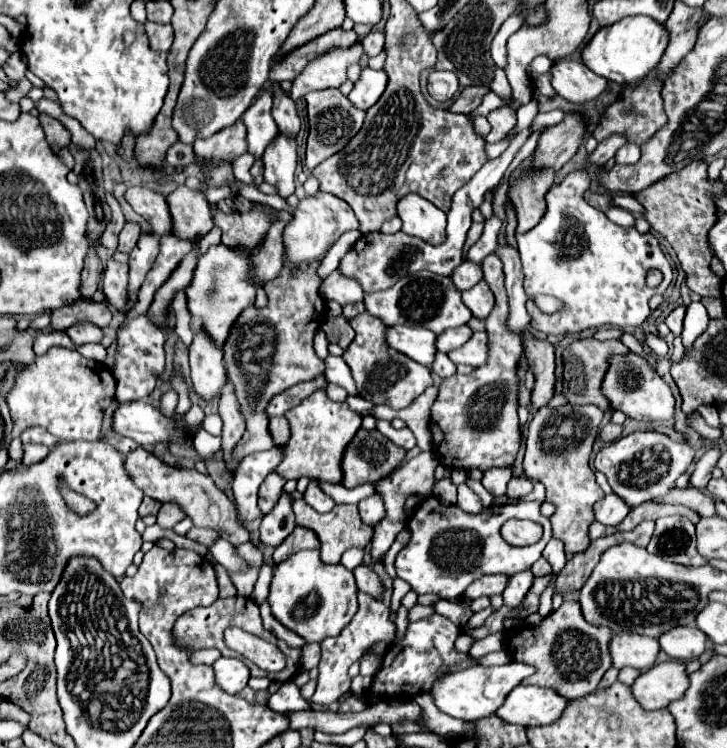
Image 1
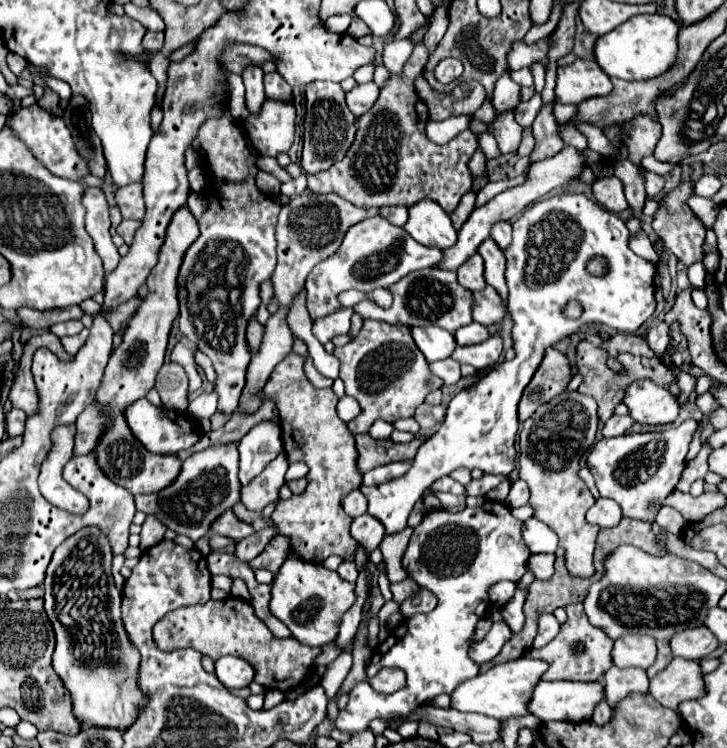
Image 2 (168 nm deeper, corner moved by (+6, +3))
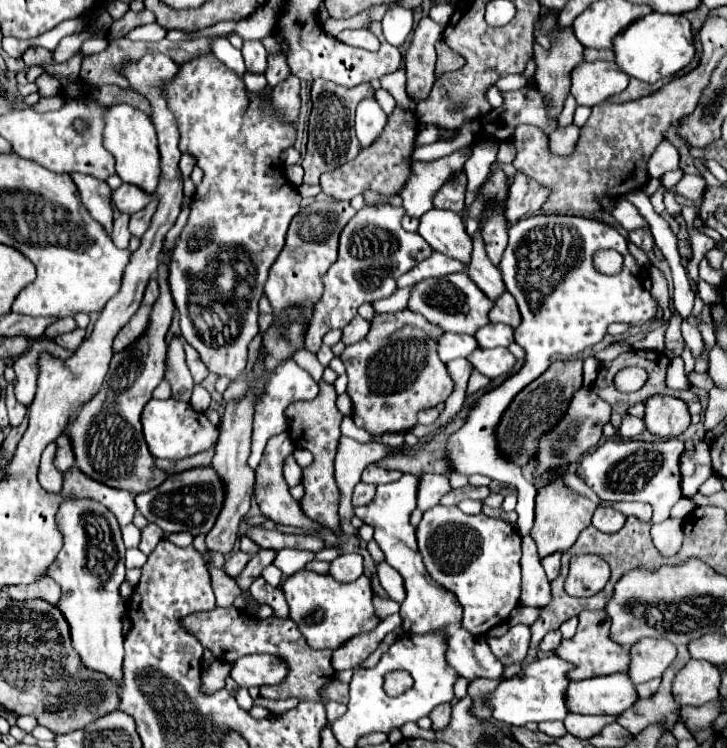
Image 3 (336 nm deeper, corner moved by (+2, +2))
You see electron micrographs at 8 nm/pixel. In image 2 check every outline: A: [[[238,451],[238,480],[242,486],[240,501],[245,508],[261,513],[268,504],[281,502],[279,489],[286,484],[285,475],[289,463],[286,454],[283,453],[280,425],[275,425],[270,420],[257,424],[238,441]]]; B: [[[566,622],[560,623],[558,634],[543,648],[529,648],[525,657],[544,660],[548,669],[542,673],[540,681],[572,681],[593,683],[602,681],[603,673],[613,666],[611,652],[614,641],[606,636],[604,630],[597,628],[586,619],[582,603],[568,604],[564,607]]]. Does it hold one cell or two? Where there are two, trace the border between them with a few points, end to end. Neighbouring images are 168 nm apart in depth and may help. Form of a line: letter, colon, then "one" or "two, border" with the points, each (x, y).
A: two, border (282, 451), (250, 483), (242, 487)
B: one

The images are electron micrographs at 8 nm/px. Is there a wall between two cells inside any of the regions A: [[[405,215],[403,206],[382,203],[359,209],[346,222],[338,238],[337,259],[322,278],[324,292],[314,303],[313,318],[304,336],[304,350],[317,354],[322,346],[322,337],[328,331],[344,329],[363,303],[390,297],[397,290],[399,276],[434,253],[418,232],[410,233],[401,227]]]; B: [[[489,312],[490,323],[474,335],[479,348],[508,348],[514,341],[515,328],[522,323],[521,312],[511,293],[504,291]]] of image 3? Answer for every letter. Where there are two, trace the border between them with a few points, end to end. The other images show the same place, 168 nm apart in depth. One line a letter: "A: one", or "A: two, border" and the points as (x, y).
A: one
B: two, border (490, 322), (505, 322), (514, 328)

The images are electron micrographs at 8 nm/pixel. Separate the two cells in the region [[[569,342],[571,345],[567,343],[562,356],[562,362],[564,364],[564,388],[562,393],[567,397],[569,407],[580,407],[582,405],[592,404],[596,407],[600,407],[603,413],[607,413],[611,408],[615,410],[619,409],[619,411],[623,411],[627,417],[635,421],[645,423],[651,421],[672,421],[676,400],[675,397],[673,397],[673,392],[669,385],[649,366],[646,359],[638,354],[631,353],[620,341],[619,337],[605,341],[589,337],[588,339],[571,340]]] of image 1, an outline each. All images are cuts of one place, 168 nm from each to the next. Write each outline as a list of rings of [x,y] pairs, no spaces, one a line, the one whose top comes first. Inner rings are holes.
[[[589,337],[588,339],[571,340],[569,342],[571,345],[567,343],[562,356],[564,364],[562,393],[567,397],[569,407],[592,404],[600,407],[603,413],[607,413],[612,407],[609,399],[602,393],[604,375],[607,373],[611,359],[617,355],[628,355],[629,349],[620,341],[619,337],[605,341]]]
[[[629,352],[628,355],[617,355],[610,361],[604,375],[602,393],[611,402],[613,409],[623,411],[627,417],[642,422],[672,421],[675,411],[675,397],[669,385],[649,366],[646,359]]]

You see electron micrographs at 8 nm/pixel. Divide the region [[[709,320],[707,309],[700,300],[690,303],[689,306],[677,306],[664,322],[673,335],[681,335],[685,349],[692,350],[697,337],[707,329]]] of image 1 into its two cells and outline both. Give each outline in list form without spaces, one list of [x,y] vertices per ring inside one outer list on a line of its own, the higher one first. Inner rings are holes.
[[[701,300],[694,301],[687,306],[684,327],[681,333],[682,343],[686,350],[692,350],[697,337],[707,329],[709,320],[707,309],[705,309]]]
[[[685,304],[677,306],[676,309],[673,309],[669,316],[666,317],[665,323],[673,335],[681,335],[684,327],[684,318],[686,315],[687,306]]]

